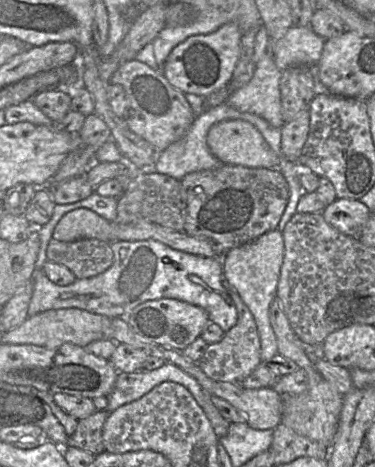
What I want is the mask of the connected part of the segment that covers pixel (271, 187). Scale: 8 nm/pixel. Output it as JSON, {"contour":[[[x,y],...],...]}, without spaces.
{"contour":[[[223,164],[213,170],[189,173],[181,184],[187,202],[183,232],[210,240],[219,256],[276,230],[289,198],[288,183],[278,169]]]}

